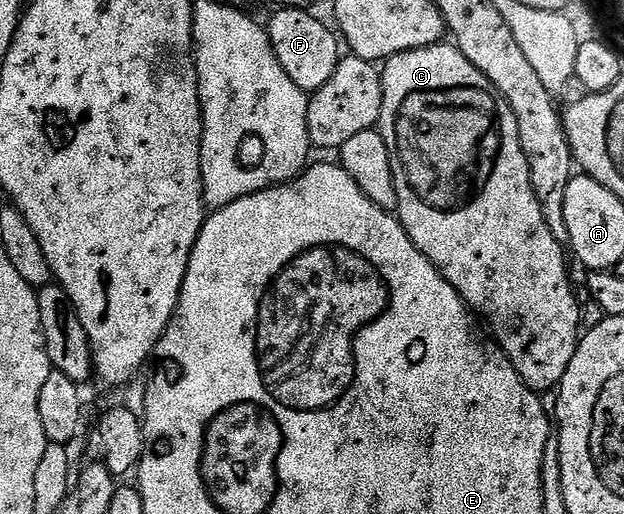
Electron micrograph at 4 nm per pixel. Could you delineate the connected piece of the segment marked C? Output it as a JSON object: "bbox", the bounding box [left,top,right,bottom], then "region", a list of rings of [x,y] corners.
{"bbox":[377,41,581,393],"region":[[[440,41],[421,49],[402,51],[386,60],[381,67],[383,104],[377,130],[381,133],[381,137],[389,149],[389,161],[393,169],[393,181],[397,189],[397,205],[399,206],[397,218],[399,224],[405,229],[405,233],[413,241],[413,245],[417,245],[419,252],[436,267],[441,273],[441,277],[445,277],[445,281],[449,281],[449,285],[453,285],[453,289],[457,289],[457,293],[468,308],[478,318],[480,315],[481,318],[487,319],[488,325],[491,326],[490,334],[493,336],[494,342],[498,343],[499,348],[507,354],[513,369],[517,369],[517,373],[525,381],[525,385],[529,385],[537,393],[553,391],[558,388],[559,383],[565,377],[565,373],[569,369],[569,361],[573,361],[573,353],[581,338],[579,321],[581,304],[576,299],[576,288],[573,284],[571,285],[571,275],[567,272],[569,255],[564,244],[559,243],[557,238],[553,237],[553,233],[545,223],[545,217],[542,216],[541,205],[538,204],[530,181],[530,165],[519,140],[517,117],[514,115],[513,109],[510,108],[498,89],[490,83],[485,73],[481,73],[476,65],[471,65],[457,46],[448,43]]]}

